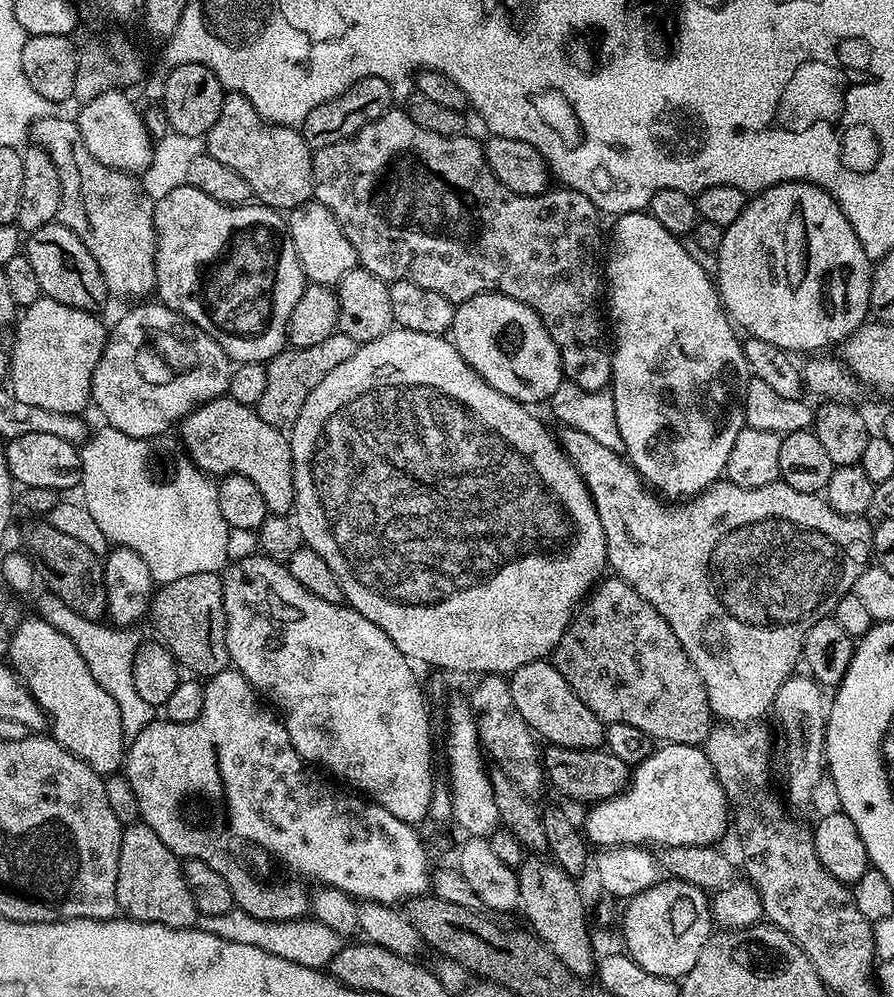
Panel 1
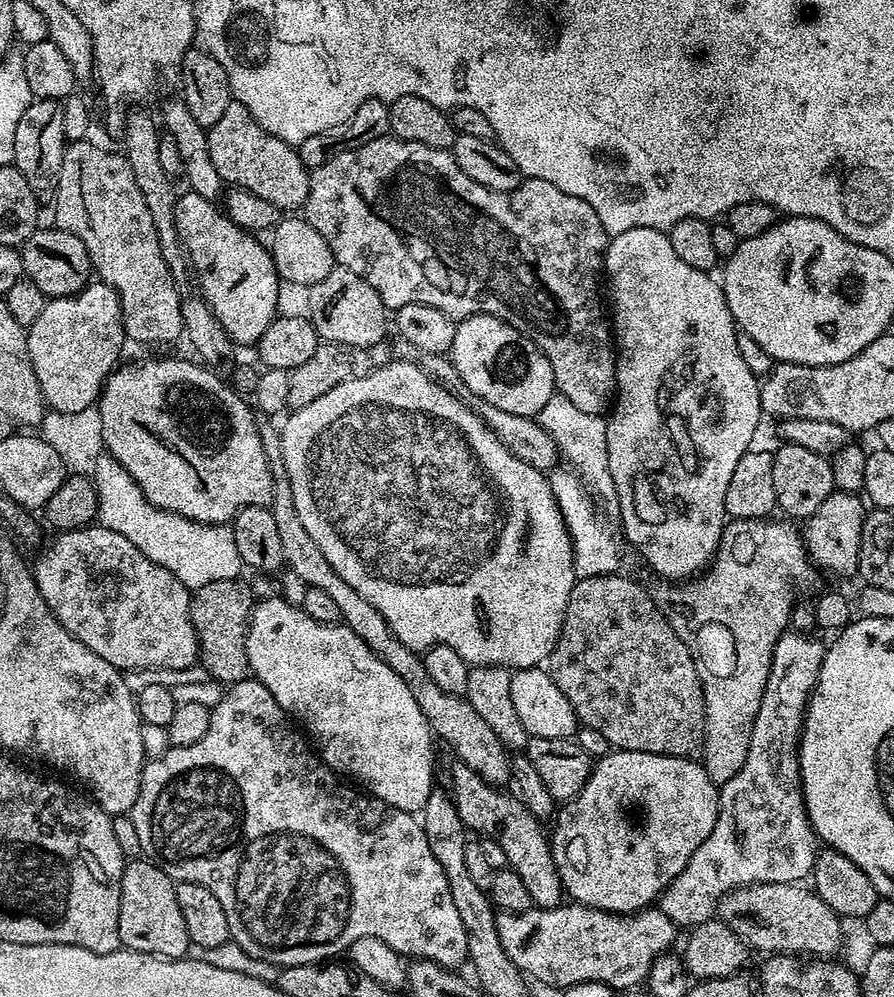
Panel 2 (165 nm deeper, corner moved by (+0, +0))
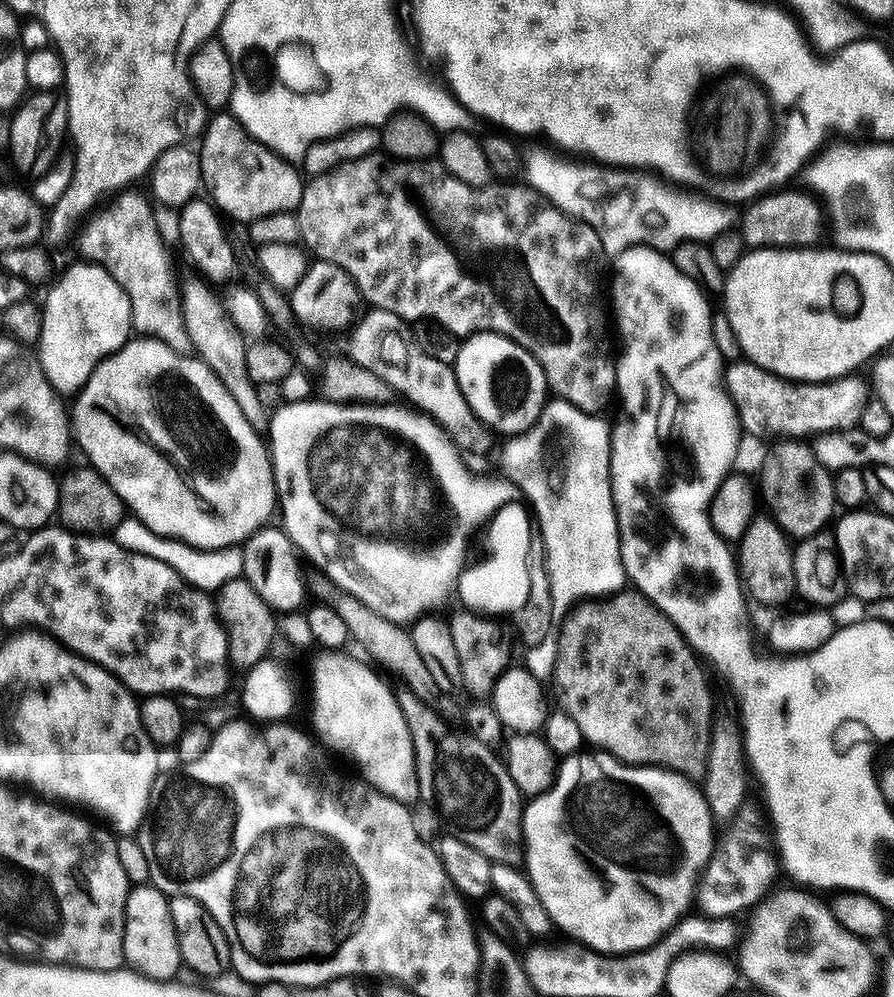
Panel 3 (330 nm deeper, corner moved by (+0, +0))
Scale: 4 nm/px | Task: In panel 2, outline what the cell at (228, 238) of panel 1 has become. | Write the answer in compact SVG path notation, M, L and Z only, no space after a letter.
M188 190L185 191L184 196L181 195L176 202L176 229L180 235L180 243L184 246L184 251L188 257L188 263L190 265L191 275L196 276L196 284L200 287L198 292L199 299L203 300L207 304L208 309L211 310L218 318L218 322L227 330L229 336L237 345L240 344L252 344L255 345L262 338L262 334L268 329L268 325L272 323L274 317L277 315L278 309L276 309L276 303L280 300L280 284L282 285L282 277L276 272L276 264L272 260L271 251L267 247L264 248L259 244L257 237L251 232L244 231L243 228L239 228L233 220L229 219L227 215L219 207L213 204L213 201L202 198L197 192Z

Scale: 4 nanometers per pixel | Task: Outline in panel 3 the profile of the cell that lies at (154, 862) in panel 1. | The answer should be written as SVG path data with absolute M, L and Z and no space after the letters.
M145 882L133 887L126 898L124 911L124 963L131 971L139 972L147 980L171 981L176 971L181 971L182 961L178 950L178 938L174 930L174 922L170 918L169 897Z

